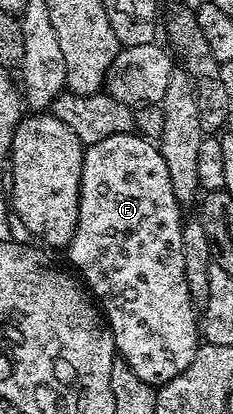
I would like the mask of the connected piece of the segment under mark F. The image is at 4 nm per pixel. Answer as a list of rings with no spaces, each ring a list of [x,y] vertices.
[[[133,131],[110,135],[110,139],[102,139],[102,143],[85,148],[78,223],[66,247],[67,264],[79,274],[98,302],[112,331],[117,354],[138,379],[153,387],[170,383],[174,375],[182,375],[202,344],[198,309],[192,304],[190,287],[186,285],[186,263],[182,263],[184,221],[180,213],[182,206],[176,202],[174,187],[170,187],[166,159],[162,159],[159,148],[149,138]]]

